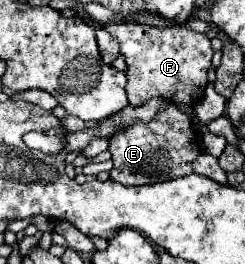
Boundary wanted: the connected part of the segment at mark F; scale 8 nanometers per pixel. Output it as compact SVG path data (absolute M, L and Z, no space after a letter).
M111 23L107 31L119 41L121 55L127 61L127 97L133 107L141 107L149 99L193 105L203 97L213 57L211 41L205 35L187 27L157 29L137 23Z

